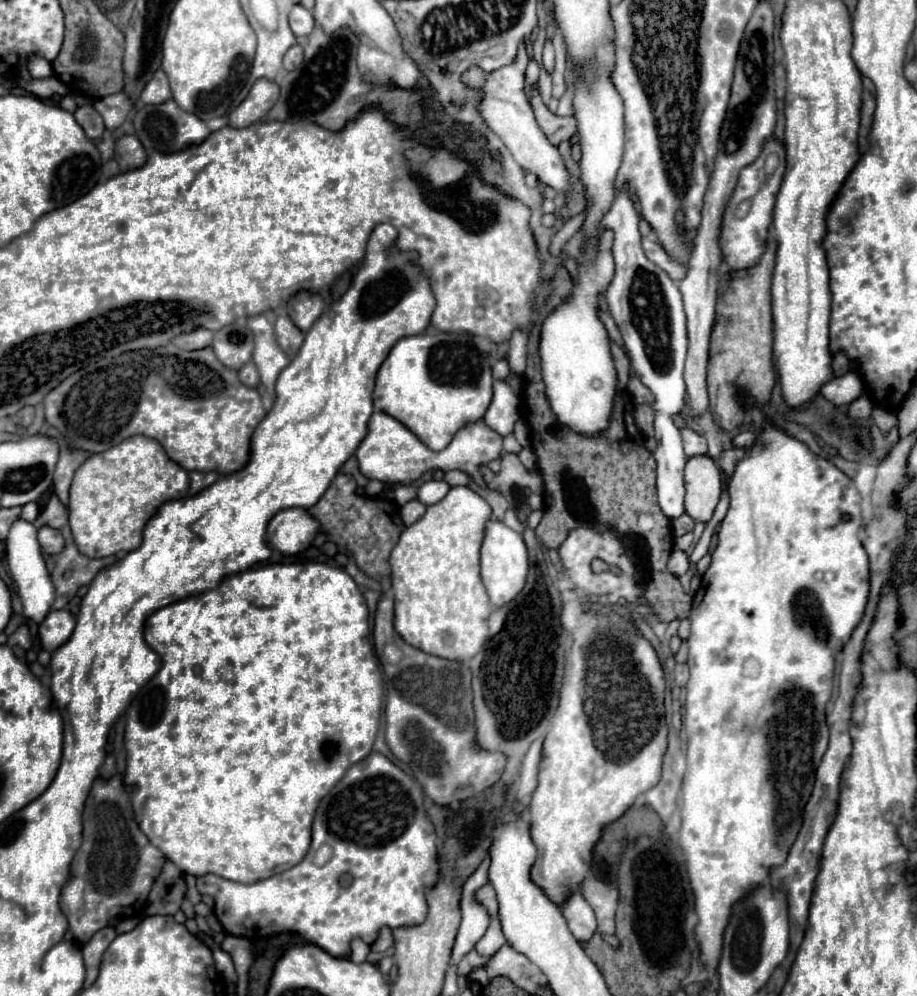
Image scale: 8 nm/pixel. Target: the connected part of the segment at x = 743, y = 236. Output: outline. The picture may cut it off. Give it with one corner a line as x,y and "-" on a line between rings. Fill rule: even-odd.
773,137
763,143
759,157
751,165
741,169
739,181
727,201
727,207
723,213
723,223
721,223
721,233
719,233
721,255
729,269
749,269
749,267
757,265
761,255
765,253
769,225
773,221
773,205
775,205
777,191
781,187
783,173
785,173
785,145
-
769,159
775,161
773,169
767,167

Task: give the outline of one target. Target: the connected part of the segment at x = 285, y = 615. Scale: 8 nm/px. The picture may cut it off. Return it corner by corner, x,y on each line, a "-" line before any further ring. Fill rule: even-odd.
295,561
292,563
267,563
260,567
247,569
247,571
241,571
241,573
233,573
233,575
227,575
219,585
215,585
213,589
207,589
199,595
193,595
193,597
187,597
183,601
177,601
177,603
171,603
159,611
155,611
147,623
145,623
145,641
149,643
149,647
161,657
161,669
157,671
157,675
153,675
153,679
149,683
145,683
145,687
141,687
141,691
135,695
133,703
129,705
127,709
127,723
125,725
125,749
127,749
127,771
125,771
125,787
129,789
131,793
131,805
133,805
133,811
135,811
135,819
141,827
141,831
145,831
145,835
149,837
149,841
167,857
171,859
173,863
177,863
177,867
183,871
183,873
189,873
189,875
207,875
207,873
213,873
213,875
219,875
219,877
225,877
225,879
231,879
231,881
237,881
237,883
255,883
255,881
261,881
261,879
267,879
275,873
281,873
293,865
297,865
309,851
309,845
311,845
311,823
313,823
313,817
315,817
315,811
319,807
319,801
333,789
333,785
345,775
345,771
365,759
365,755
371,753
371,747
373,747
373,741
375,741
375,735
377,735
377,729
379,729
379,715
381,715
381,699
383,699
383,675
381,669
379,669
379,661
375,657
375,651
373,651
373,645
369,641
369,611
367,611
367,603
365,603
365,597
363,593
359,591
359,587
355,585
355,581
349,577
343,568
333,565
323,565
323,563
316,561

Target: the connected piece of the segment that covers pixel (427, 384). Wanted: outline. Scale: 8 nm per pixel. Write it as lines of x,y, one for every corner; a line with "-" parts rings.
427,331
415,337
405,337
395,343
389,351
387,359
377,371
375,391
373,391
373,407
375,411
383,411
397,421
401,421
411,433
415,433
431,451
445,449
453,435
469,423
479,421
493,397
491,391
491,359
479,351
465,333
443,333
443,331

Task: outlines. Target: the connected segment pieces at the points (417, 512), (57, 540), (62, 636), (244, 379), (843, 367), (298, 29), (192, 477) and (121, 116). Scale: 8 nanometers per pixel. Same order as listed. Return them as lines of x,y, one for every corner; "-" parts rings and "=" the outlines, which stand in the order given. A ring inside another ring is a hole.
417,499
405,503
405,505
403,505
403,523
405,523
405,525
413,525
413,523
425,513
425,509
427,509
427,507
425,507
421,501
417,501
=
47,525
41,527
39,533
37,533
37,539
39,539
41,549
45,553
49,553
49,555
57,555
57,553
63,551
63,545
65,545
63,535
57,529
53,529
53,527
47,527
=
65,609
51,611
39,625
39,637
41,637
43,649
53,653
57,647
61,647
61,643
65,643
65,639
69,639
69,635
73,633
73,627
75,627
75,619
69,611
=
253,361
245,363
245,365
239,369
239,379
241,379
241,383
245,383
247,387
257,387
259,375
257,375
257,369
255,369
=
839,351
839,353
833,357
833,369
835,369
835,375
837,375
837,377
849,371
849,359
847,359
847,355
845,355
843,351
=
293,5
291,13
289,13
289,25
297,37
303,37
303,35
309,35
313,31
315,19
313,19
309,9
305,9
301,5
=
191,471
189,473
189,495
197,495
199,491
203,491
205,487
209,487
211,483
215,483
219,479
217,473
199,473
199,471
=
115,93
115,95
107,95
107,97
97,99
93,103
93,107
101,113
105,127
109,131
115,131
117,127
121,127
121,123
125,121
125,117
129,115
133,105
131,105
131,101
127,99
125,93

